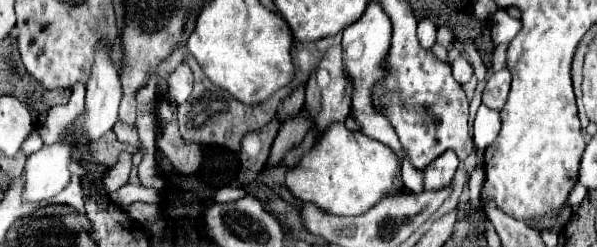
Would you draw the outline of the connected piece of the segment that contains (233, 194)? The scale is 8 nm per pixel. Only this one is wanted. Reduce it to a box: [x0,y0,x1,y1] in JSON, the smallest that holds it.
[214,186,246,203]

